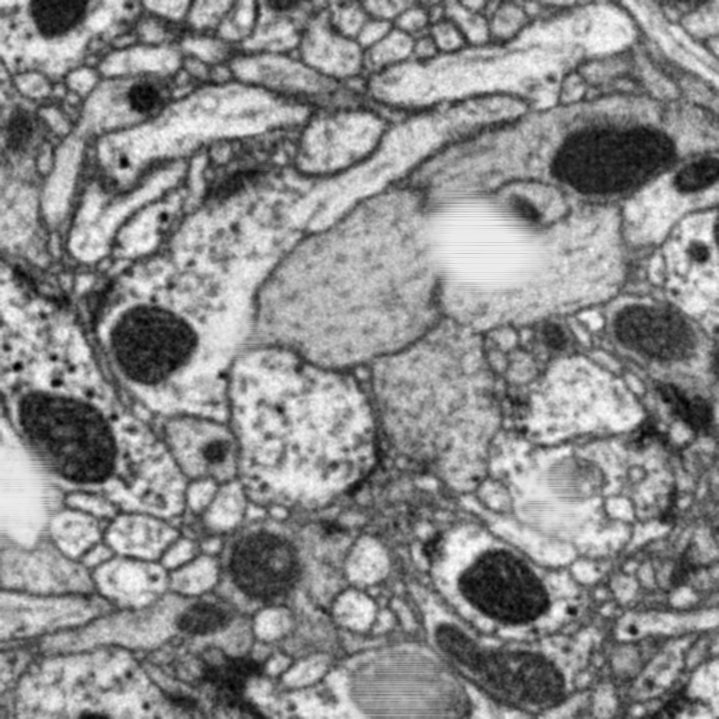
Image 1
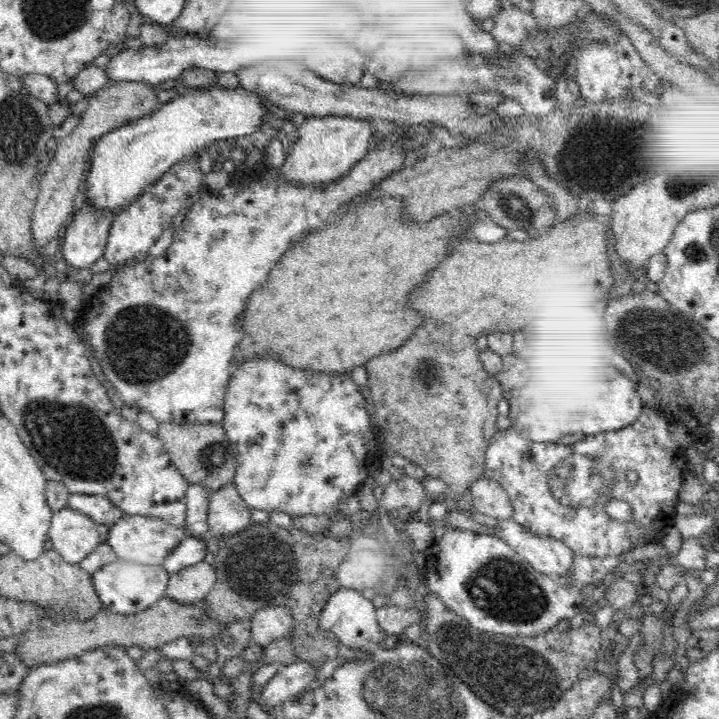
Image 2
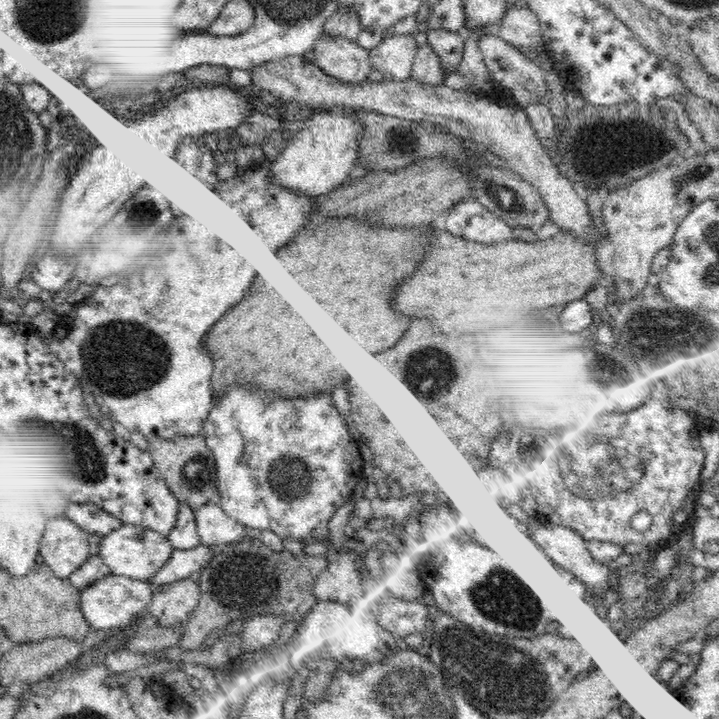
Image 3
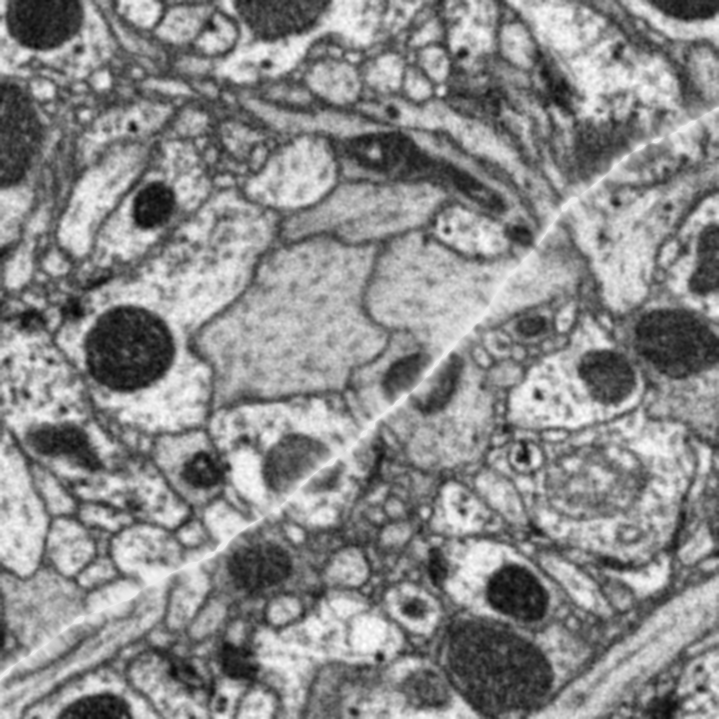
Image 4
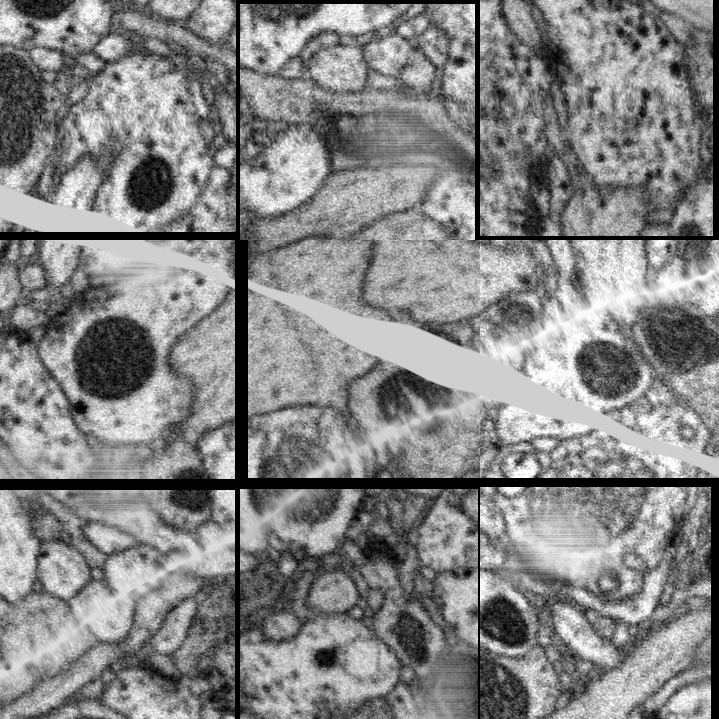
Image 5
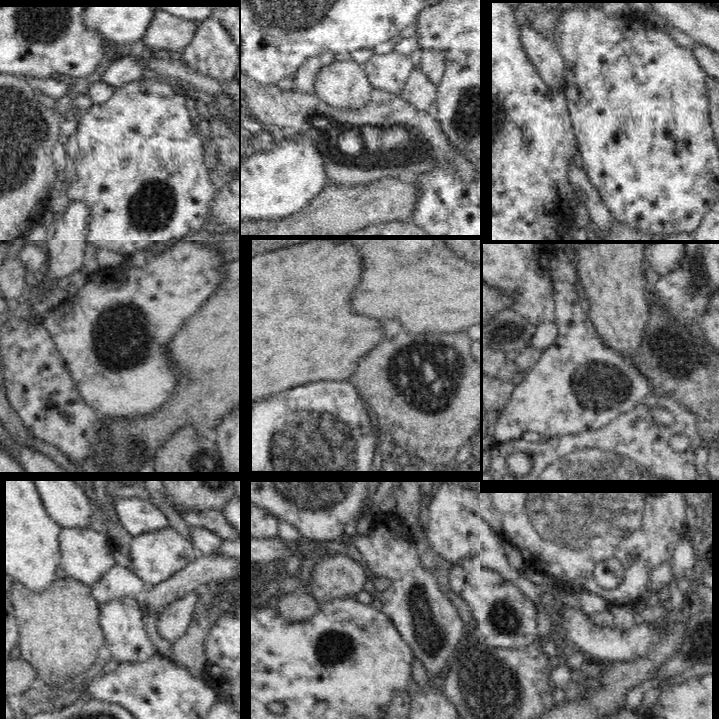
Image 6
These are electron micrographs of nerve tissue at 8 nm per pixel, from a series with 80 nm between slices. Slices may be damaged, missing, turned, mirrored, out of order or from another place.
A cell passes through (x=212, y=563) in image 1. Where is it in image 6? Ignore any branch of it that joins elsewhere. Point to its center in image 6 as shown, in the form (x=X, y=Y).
(x=173, y=623)

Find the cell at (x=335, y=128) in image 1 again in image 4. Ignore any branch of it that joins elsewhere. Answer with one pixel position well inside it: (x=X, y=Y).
(x=304, y=171)

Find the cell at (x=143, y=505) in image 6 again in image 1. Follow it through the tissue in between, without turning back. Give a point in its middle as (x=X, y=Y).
(x=100, y=507)

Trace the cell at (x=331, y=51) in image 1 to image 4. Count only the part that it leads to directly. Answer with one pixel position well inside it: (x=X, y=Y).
(x=336, y=82)

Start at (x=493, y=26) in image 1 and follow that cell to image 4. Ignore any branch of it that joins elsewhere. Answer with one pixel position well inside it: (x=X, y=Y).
(x=516, y=45)

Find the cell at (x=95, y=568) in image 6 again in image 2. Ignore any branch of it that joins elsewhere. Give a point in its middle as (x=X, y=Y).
(x=74, y=536)

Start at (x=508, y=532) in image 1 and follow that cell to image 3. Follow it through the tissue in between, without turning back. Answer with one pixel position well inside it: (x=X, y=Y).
(x=565, y=547)

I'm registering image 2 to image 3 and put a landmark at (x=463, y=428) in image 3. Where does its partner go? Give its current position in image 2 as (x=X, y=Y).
(x=456, y=437)

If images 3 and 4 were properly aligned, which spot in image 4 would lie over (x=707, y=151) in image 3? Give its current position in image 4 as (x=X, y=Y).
(x=710, y=150)

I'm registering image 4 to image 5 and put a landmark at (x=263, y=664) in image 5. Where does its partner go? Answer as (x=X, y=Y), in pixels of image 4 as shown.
(x=268, y=644)

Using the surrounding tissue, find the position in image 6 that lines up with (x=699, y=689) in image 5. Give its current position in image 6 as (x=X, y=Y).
(x=703, y=675)

